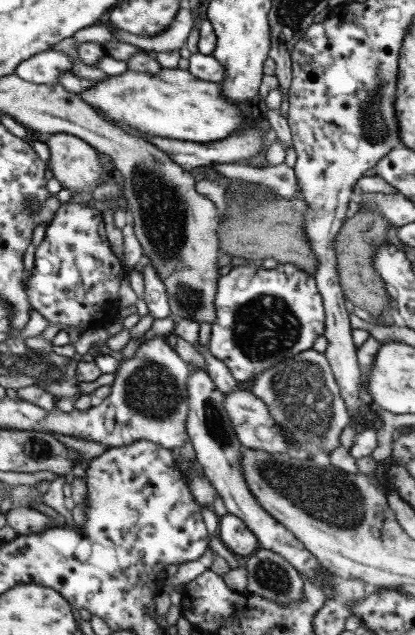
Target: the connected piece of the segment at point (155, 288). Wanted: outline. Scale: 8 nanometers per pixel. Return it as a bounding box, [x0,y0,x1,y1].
[141,263,171,319]

